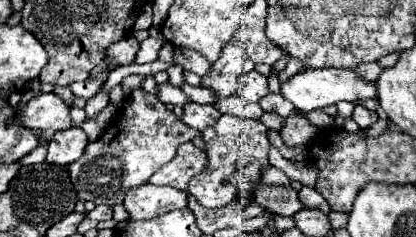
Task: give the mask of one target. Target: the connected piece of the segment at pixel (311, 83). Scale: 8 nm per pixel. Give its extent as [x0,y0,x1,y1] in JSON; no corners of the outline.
[281,68,377,112]

